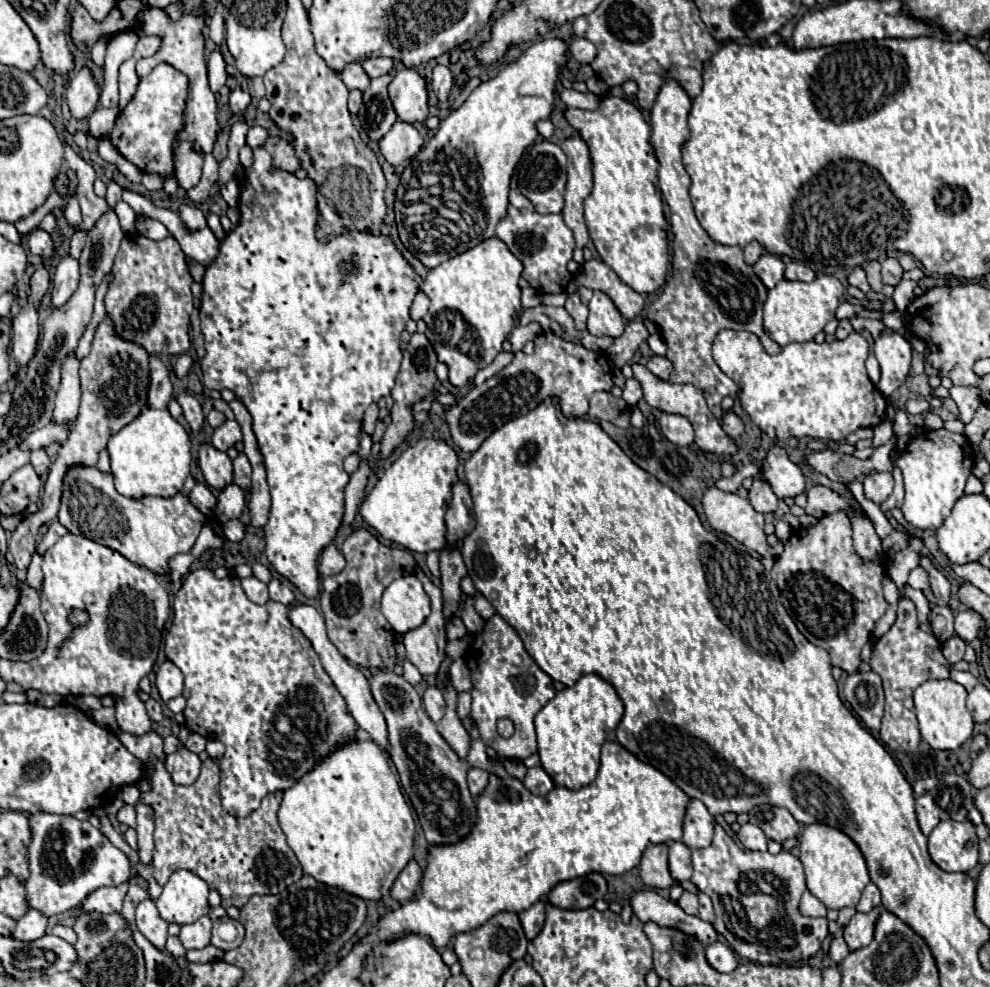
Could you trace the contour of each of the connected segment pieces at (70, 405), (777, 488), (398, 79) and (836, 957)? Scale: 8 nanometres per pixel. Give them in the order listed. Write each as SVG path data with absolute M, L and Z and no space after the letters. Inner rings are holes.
M71 353L61 363L61 385L57 389L55 397L55 409L53 409L53 423L59 425L71 425L77 417L79 399L81 399L81 385L79 385L79 357Z
M779 445L769 449L765 461L761 463L761 473L779 499L797 497L805 491L805 475L799 465L789 461L785 449Z
M415 69L397 71L389 83L389 97L401 121L423 123L427 119L427 81Z
M835 937L835 939L831 941L831 949L829 949L831 961L833 961L833 963L839 963L839 961L843 961L847 955L849 955L847 943L843 941L843 937Z

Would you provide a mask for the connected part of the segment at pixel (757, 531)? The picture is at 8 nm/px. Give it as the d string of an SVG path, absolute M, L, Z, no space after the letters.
M711 487L705 491L703 495L703 509L705 509L705 515L707 515L707 521L709 525L715 529L715 531L721 531L721 533L727 533L731 535L733 539L737 539L739 543L743 543L745 547L749 549L755 549L761 557L767 557L767 559L779 557L787 540L780 541L776 547L770 547L765 541L765 533L763 533L763 525L765 525L765 519L761 513L757 513L751 503L747 499L741 499L739 495L735 493L725 493L717 487Z

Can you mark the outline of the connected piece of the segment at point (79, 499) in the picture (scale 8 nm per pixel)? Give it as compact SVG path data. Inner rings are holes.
M73 467L65 477L59 523L71 533L77 533L79 525L85 537L119 551L129 561L153 571L155 575L167 575L169 561L179 553L187 553L195 545L195 539L207 521L205 515L189 501L193 485L195 479L189 477L171 501L157 501L153 497L135 501L115 491L111 473L101 473L95 467Z

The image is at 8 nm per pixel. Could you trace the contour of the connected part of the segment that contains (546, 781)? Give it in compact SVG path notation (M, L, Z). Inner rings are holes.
M533 767L533 769L529 769L527 775L525 775L525 779L523 779L523 785L525 785L533 795L545 795L545 793L549 793L549 791L555 787L553 779L545 773L543 767Z

